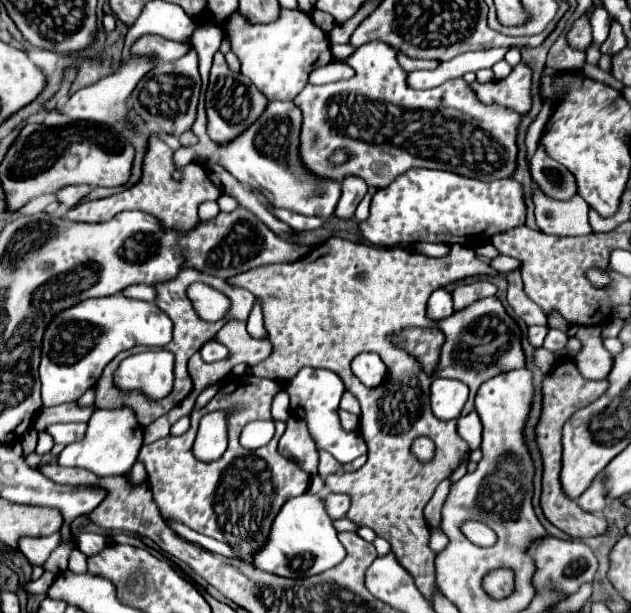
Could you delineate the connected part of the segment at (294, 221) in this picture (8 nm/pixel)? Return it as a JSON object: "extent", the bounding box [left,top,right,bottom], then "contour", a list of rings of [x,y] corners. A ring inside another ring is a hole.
{"extent":[271,208,325,230],"contour":[[[271,208],[271,212],[275,218],[279,218],[281,222],[285,222],[287,226],[291,226],[295,230],[315,230],[325,224],[325,218],[307,218],[307,216],[289,212],[285,208]]]}

